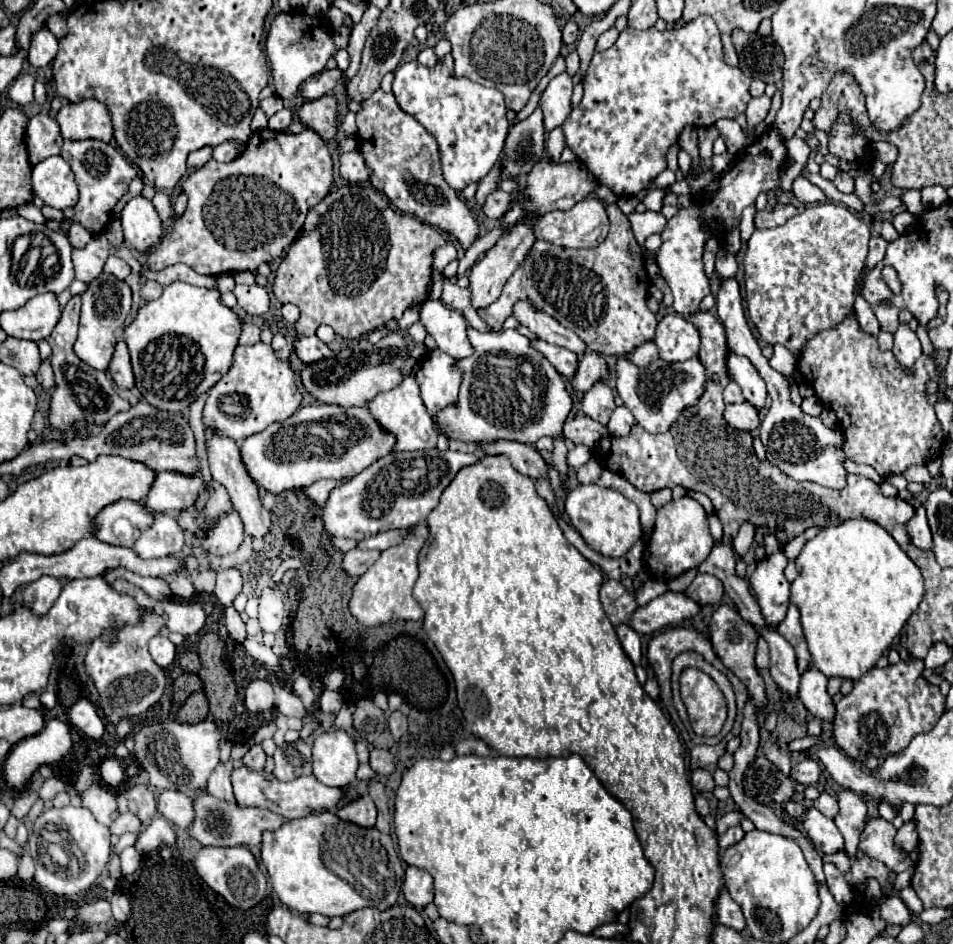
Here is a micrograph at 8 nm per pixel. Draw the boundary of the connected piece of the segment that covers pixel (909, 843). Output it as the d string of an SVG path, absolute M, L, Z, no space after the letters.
M914 822L904 824L904 826L896 832L896 844L898 844L900 848L904 848L906 852L916 850L916 846L918 846L918 834L916 834L916 830L914 830Z

